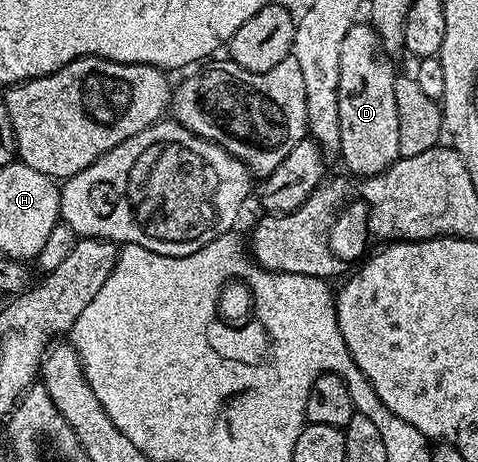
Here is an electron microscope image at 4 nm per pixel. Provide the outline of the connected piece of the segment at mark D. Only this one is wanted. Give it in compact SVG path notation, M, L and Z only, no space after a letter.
M354 24L343 36L339 56L339 157L358 179L382 174L400 154L399 108L395 100L394 59L385 51L372 25Z

